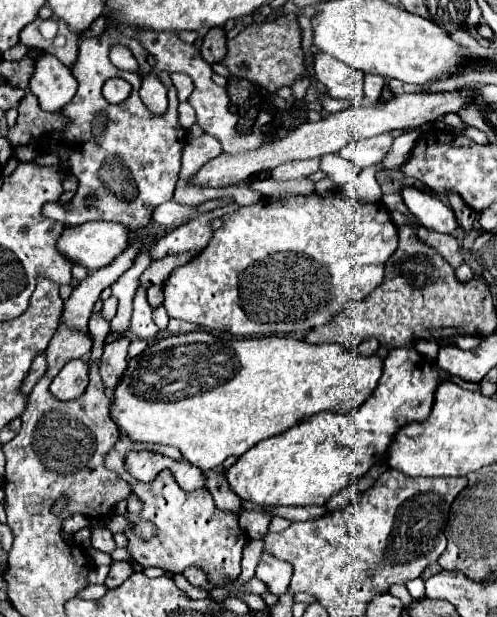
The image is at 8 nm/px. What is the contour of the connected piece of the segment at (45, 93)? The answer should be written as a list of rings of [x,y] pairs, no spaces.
[[[41,54],[35,58],[35,72],[29,80],[29,90],[37,96],[43,110],[59,112],[75,96],[77,80],[59,58],[53,54]]]

